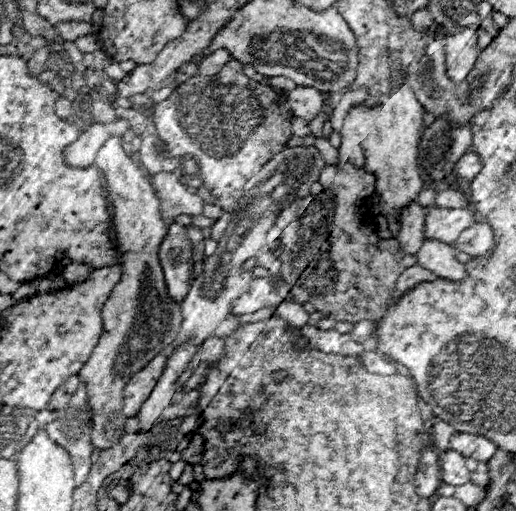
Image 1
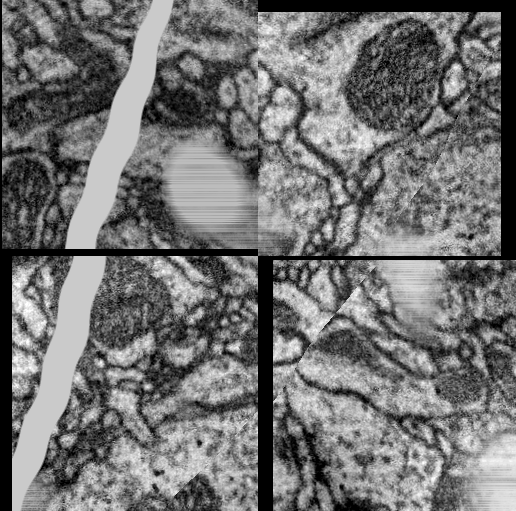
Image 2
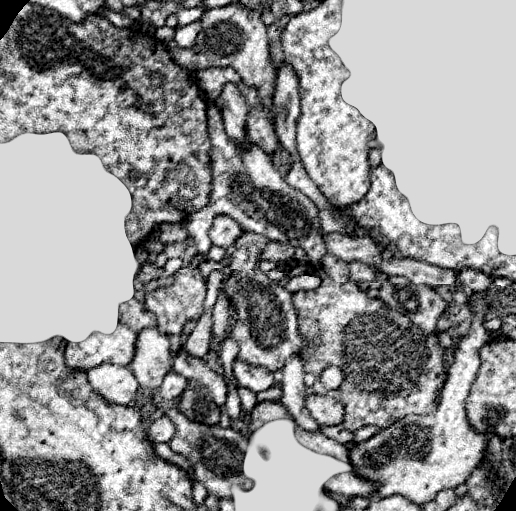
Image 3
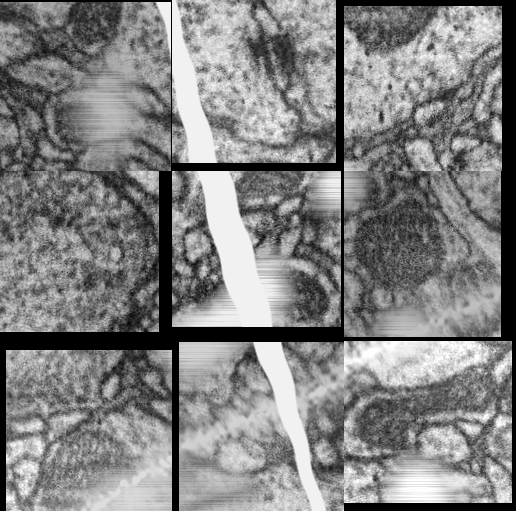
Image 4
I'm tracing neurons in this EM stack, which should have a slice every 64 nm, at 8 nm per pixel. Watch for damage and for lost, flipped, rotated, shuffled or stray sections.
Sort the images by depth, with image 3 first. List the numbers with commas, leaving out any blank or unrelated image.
3, 4, 2, 1

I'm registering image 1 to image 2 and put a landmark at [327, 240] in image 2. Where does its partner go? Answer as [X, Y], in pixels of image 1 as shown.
[317, 321]

